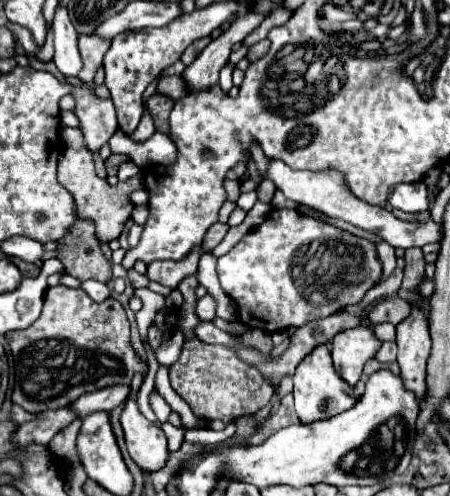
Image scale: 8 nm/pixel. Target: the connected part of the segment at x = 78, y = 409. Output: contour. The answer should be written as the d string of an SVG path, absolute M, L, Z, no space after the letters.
M108 386L104 390L80 396L76 402L72 402L70 408L78 418L86 418L92 412L110 412L128 398L128 392L130 386Z

